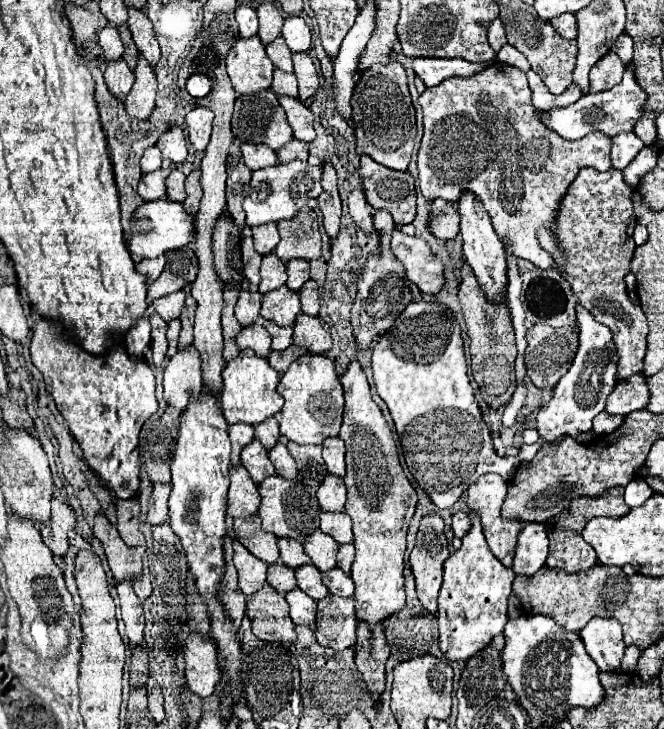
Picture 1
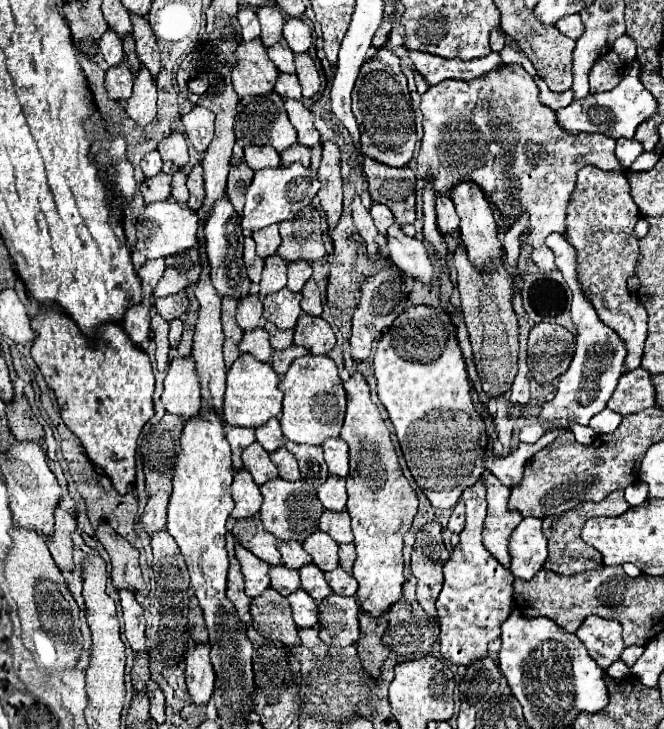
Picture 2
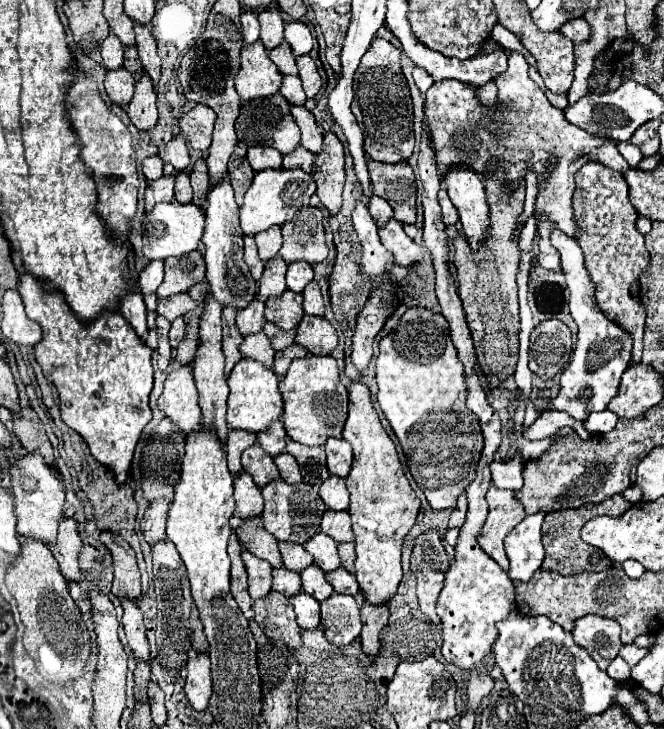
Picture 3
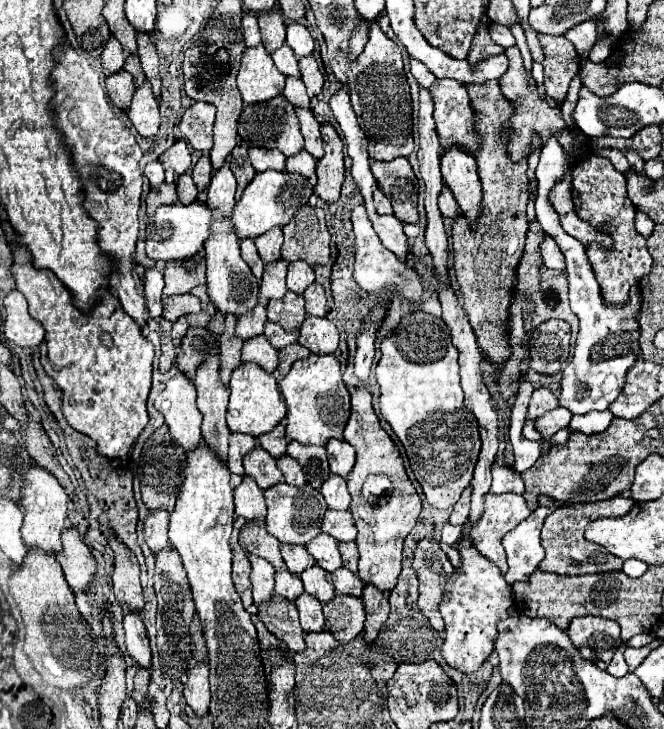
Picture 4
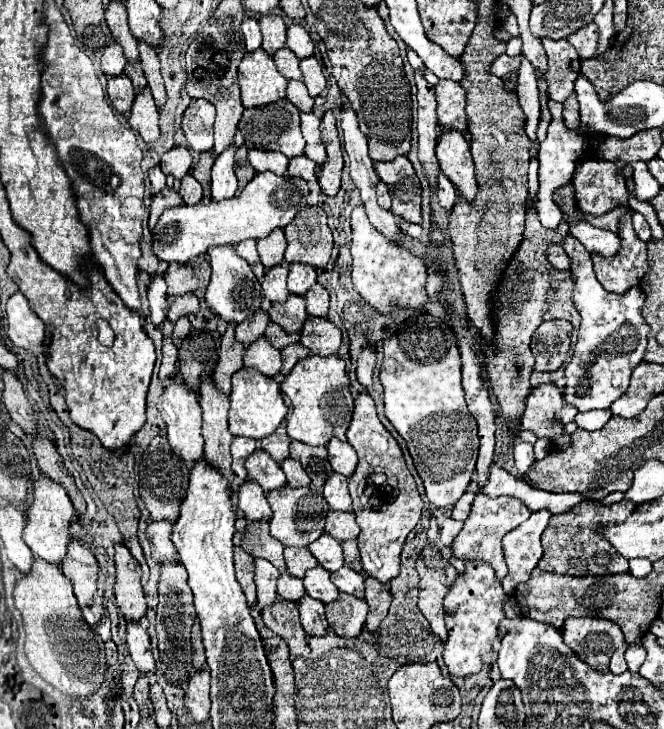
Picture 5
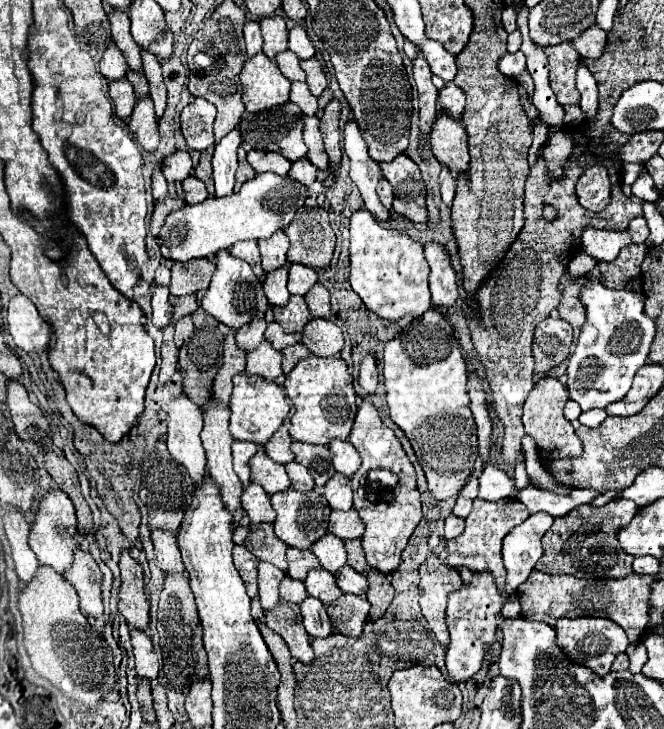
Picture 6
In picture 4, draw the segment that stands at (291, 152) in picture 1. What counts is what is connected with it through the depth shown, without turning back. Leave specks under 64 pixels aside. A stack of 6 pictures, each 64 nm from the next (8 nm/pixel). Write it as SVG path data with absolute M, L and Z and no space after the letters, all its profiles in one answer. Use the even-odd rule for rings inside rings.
M306 150L298 152L296 156L290 156L286 160L286 172L298 172L304 178L314 178L316 174L316 158L310 156Z

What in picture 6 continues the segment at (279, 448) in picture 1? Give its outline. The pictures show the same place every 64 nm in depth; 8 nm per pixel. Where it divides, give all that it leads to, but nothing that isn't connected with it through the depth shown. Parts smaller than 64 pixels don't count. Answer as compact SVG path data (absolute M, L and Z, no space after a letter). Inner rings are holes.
M288 462L286 472L288 472L290 480L292 480L294 490L300 490L300 492L314 490L314 478L310 476L310 472L300 462Z

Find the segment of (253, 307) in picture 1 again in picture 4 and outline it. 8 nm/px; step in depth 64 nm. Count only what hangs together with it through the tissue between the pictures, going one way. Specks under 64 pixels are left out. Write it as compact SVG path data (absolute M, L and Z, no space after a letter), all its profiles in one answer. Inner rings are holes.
M256 306L252 312L248 312L246 316L240 316L236 322L236 336L242 340L250 340L256 338L264 332L264 324L268 322L266 318L266 308L264 306Z

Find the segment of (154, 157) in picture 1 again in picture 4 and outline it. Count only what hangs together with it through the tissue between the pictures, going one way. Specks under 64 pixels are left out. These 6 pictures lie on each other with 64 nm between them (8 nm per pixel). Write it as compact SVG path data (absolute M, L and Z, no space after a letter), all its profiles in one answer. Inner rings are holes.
M158 160L150 162L150 164L144 168L144 176L148 176L152 188L156 188L156 184L162 184L162 182L164 182L164 168L162 168L162 164L160 164Z

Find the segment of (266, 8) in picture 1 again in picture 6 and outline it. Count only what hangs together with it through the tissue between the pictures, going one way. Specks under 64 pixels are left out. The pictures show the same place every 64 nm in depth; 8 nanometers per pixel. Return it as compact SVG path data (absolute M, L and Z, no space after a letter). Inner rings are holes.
M270 16L260 20L264 36L264 54L274 60L276 54L288 50L288 28L282 16Z

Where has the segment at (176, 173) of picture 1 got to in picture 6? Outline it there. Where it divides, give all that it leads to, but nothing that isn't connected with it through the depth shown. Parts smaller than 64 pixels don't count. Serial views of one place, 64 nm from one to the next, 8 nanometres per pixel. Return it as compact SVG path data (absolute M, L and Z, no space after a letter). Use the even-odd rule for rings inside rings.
M188 176L188 180L184 180L182 186L186 192L186 204L198 204L198 202L206 200L206 196L208 196L206 184L202 180L196 180L194 176Z

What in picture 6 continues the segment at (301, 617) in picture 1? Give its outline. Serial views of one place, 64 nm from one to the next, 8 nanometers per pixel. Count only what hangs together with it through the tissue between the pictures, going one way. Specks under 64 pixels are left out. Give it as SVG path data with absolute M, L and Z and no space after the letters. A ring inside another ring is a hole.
M308 596L302 604L300 604L300 612L302 612L302 620L304 620L304 628L312 638L328 638L332 634L332 622L326 614L326 606L318 600Z

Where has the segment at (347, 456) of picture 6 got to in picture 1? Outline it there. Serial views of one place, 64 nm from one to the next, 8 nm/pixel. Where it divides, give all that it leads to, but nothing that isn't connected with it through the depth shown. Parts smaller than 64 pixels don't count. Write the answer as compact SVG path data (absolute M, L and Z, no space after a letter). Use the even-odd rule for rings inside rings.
M326 438L322 442L322 456L324 456L324 462L328 466L328 472L334 474L334 476L344 476L346 474L346 448L344 448L344 442L342 438Z

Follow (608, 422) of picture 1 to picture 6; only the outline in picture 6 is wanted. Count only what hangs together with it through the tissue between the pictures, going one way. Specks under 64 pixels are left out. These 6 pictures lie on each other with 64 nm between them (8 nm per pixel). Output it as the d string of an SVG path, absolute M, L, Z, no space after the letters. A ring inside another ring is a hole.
M590 410L590 412L582 412L580 414L580 424L586 424L588 428L594 428L594 426L598 426L598 424L602 424L602 420L606 418L608 414L604 412L604 410Z

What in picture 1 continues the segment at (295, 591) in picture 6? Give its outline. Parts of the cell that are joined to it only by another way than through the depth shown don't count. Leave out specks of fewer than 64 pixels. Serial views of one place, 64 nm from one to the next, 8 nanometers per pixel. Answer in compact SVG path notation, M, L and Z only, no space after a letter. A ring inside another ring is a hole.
M282 562L268 566L268 584L286 596L292 588L296 588L296 574L292 568L286 568Z

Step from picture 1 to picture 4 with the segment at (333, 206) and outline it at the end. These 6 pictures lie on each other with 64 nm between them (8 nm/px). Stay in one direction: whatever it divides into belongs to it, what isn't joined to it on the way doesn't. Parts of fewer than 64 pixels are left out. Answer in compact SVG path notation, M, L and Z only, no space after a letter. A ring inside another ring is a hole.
M330 122L322 124L322 140L324 140L324 158L316 164L318 184L314 192L326 200L336 202L340 196L340 188L344 182L344 162L342 162L342 140Z

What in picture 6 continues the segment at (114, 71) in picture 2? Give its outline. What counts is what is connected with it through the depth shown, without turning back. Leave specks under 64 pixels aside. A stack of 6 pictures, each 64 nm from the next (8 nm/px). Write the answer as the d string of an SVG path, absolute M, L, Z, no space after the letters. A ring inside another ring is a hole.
M126 78L124 80L118 80L118 82L110 82L110 98L114 102L116 116L120 120L126 120L132 114L134 106L136 106L132 84Z

